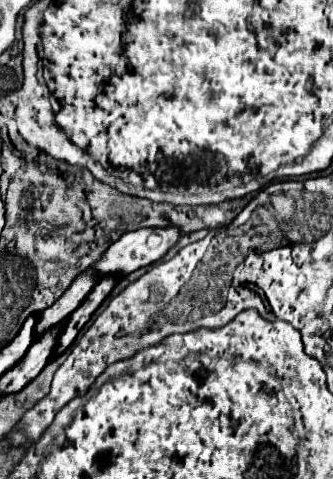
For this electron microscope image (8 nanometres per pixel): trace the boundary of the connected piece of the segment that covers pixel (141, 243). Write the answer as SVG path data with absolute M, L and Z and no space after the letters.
M144 227L124 233L94 265L100 275L128 275L160 261L180 239L180 227Z

